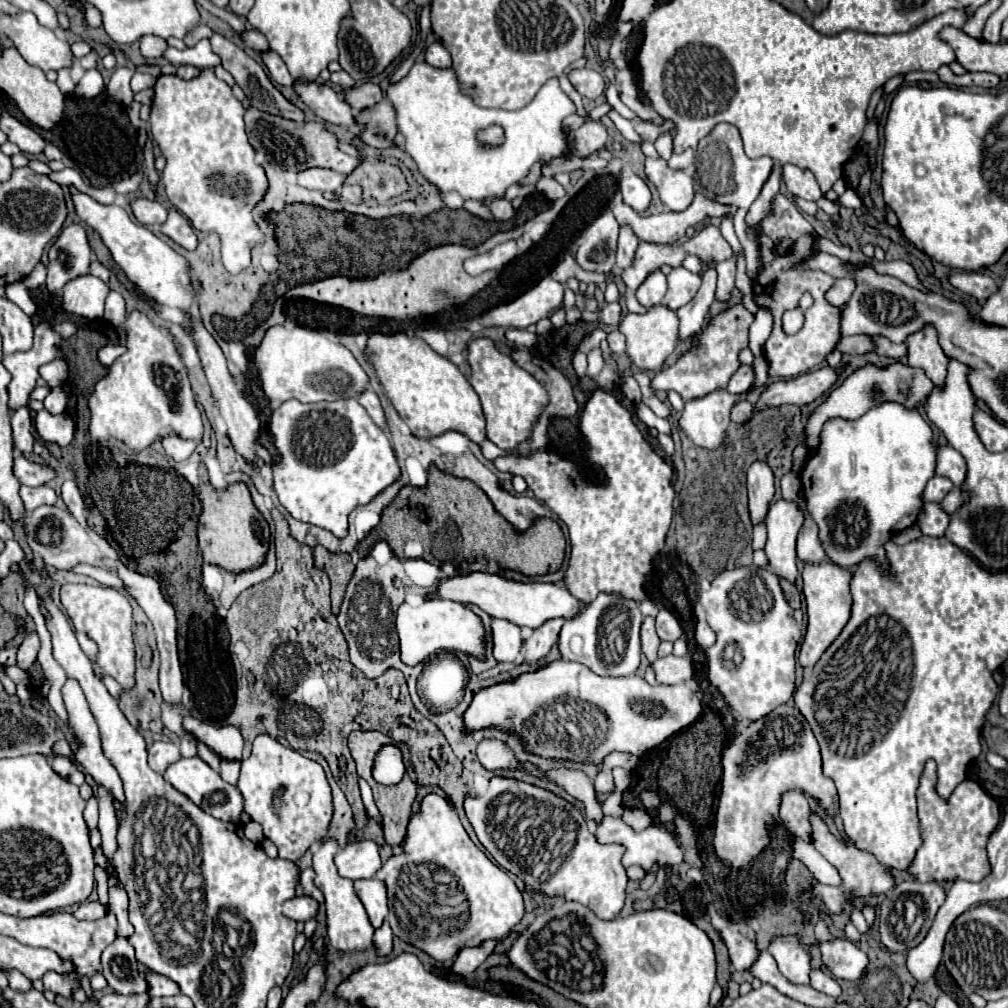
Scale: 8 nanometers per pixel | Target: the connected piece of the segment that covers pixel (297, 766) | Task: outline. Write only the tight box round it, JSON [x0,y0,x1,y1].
[237,734,333,862]

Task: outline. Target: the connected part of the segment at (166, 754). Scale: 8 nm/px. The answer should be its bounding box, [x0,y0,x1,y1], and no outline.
[147,740,181,774]

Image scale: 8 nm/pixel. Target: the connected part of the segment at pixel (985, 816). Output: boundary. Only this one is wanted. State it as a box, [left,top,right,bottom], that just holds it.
[907,758,1001,882]

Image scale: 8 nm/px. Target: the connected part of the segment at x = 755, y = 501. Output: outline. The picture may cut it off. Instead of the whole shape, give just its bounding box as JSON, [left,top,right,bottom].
[747,462,773,526]

